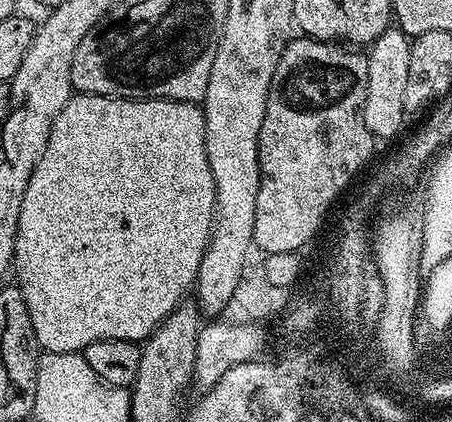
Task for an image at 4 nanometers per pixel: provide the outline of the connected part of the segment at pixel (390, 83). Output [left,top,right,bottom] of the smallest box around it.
[364,27,412,138]

